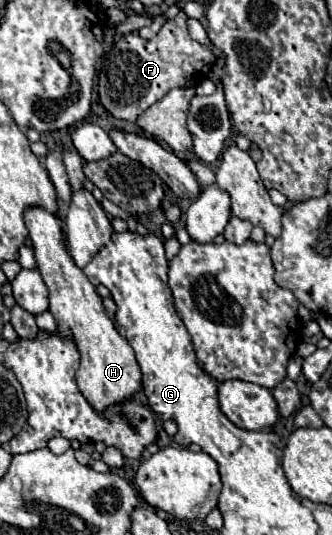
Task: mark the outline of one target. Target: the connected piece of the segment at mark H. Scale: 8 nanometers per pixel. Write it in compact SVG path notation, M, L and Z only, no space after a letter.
M31 207L25 211L25 225L33 243L37 269L49 291L49 311L57 321L57 333L65 339L71 339L81 355L81 365L77 369L79 391L97 413L103 413L115 403L131 399L143 387L143 375L137 365L135 353L129 343L117 333L101 305L101 297L97 295L95 287L73 263L67 247L61 243L63 221L41 207Z

